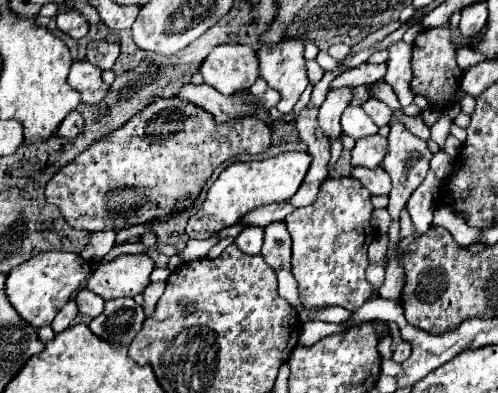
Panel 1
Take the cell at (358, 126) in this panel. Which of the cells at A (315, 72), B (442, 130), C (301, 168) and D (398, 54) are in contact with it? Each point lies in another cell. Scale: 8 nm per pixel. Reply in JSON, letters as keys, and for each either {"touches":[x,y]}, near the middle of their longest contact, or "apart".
{"A":"apart","B":"apart","C":"apart","D":"apart"}

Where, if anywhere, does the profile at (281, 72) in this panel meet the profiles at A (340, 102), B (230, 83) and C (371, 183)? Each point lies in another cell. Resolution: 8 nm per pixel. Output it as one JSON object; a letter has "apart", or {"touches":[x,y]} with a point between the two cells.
{"A":"apart","B":{"touches":[257,63]},"C":"apart"}

